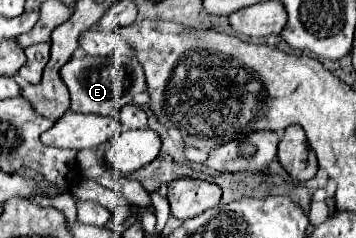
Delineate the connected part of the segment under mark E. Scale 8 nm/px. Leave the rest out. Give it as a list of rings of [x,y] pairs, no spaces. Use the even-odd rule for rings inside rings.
[[[75,55],[67,65],[61,67],[61,77],[71,93],[71,111],[73,113],[95,113],[95,115],[113,115],[125,103],[133,99],[135,93],[147,89],[143,67],[137,59],[127,57],[91,57],[91,55]]]

